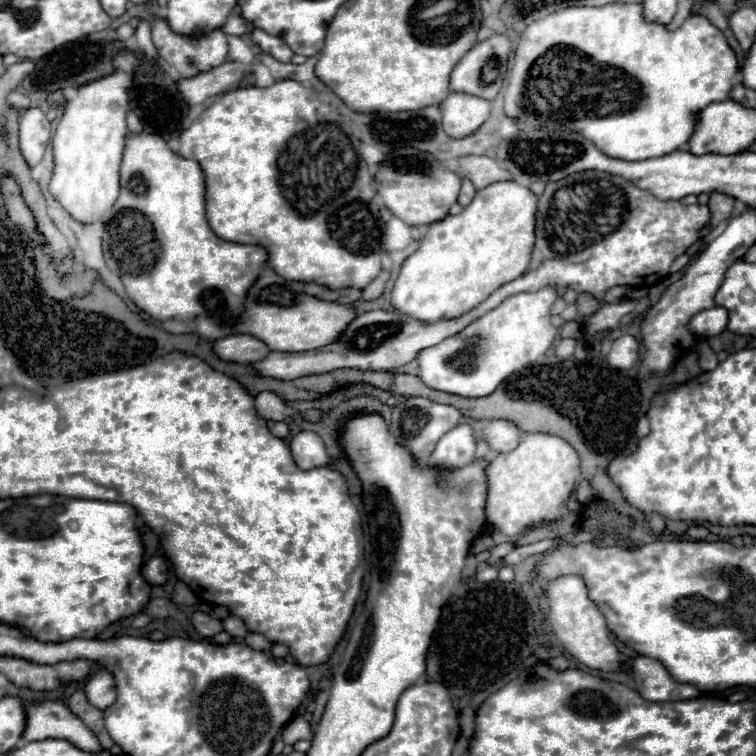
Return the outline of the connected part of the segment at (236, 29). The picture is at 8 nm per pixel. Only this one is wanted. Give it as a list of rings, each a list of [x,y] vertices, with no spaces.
[[[230,14],[228,22],[222,26],[224,34],[236,34],[236,36],[244,36],[246,34],[246,22],[240,14]]]

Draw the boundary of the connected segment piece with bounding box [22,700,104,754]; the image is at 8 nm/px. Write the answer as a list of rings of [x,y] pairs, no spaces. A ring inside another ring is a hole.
[[[42,700],[36,704],[24,704],[26,726],[24,740],[44,740],[44,738],[64,738],[84,752],[98,754],[104,748],[96,740],[96,734],[62,702],[62,700]]]

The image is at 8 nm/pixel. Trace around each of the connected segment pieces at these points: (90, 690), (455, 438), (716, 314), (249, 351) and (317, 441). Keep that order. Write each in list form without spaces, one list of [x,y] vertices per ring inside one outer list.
[[[106,668],[98,670],[96,674],[92,674],[88,678],[84,690],[86,690],[88,700],[100,710],[108,708],[116,700],[116,684],[112,680],[112,674]]]
[[[468,424],[452,428],[442,440],[436,444],[430,460],[426,462],[432,468],[462,468],[472,462],[476,452],[476,436]]]
[[[714,306],[710,310],[702,310],[688,322],[688,330],[696,334],[698,338],[708,338],[720,334],[728,324],[728,312],[720,306]]]
[[[234,334],[220,338],[214,342],[214,350],[222,360],[240,362],[240,364],[260,362],[270,352],[270,348],[262,340],[248,334]]]
[[[302,430],[296,436],[292,436],[290,450],[292,450],[294,462],[302,470],[310,470],[310,468],[328,464],[328,454],[326,454],[324,442],[316,432]]]

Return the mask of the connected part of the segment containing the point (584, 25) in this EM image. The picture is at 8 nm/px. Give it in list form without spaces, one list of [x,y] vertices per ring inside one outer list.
[[[616,2],[616,4],[606,4],[602,8],[564,8],[560,12],[552,12],[546,18],[532,22],[522,32],[520,46],[516,48],[516,54],[514,54],[514,66],[512,66],[512,72],[508,74],[508,86],[504,92],[504,112],[510,118],[518,118],[520,124],[536,124],[538,128],[544,128],[546,124],[554,124],[558,118],[560,124],[572,124],[572,130],[580,132],[582,136],[588,136],[588,140],[592,140],[592,144],[596,144],[596,148],[600,148],[600,152],[604,152],[606,156],[612,156],[618,160],[646,160],[646,158],[664,156],[682,148],[692,136],[692,130],[696,124],[694,122],[696,112],[712,102],[726,100],[732,90],[736,74],[738,74],[736,54],[728,46],[724,34],[704,16],[690,16],[678,30],[670,32],[662,24],[646,22],[642,4]]]

